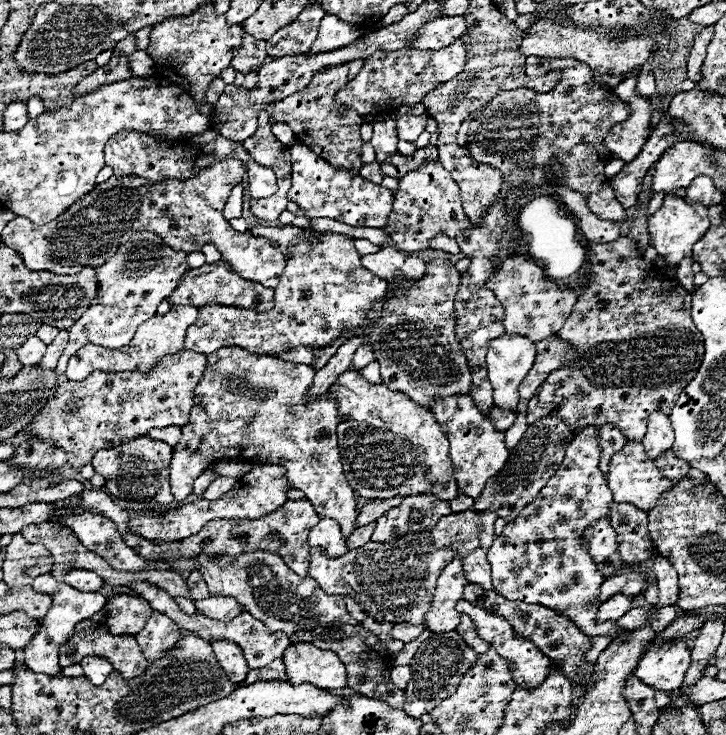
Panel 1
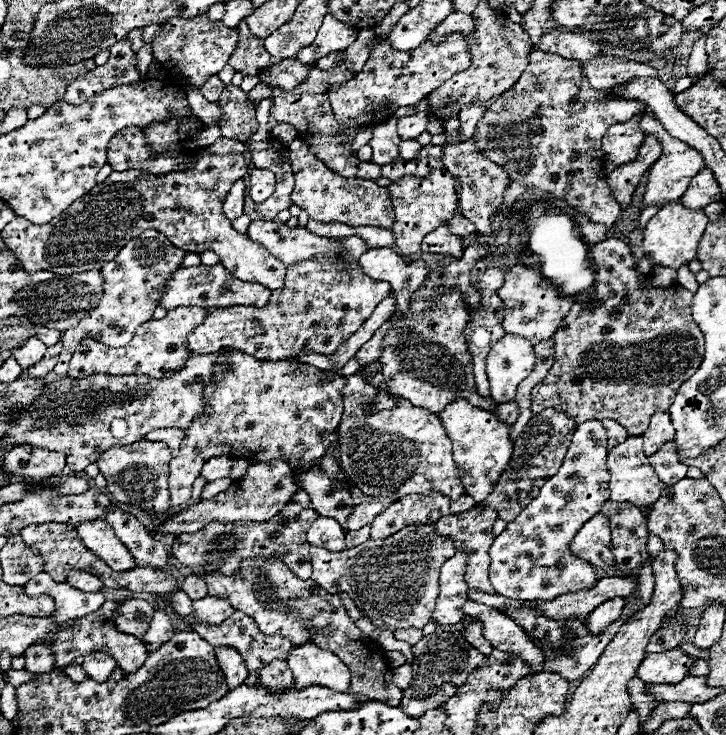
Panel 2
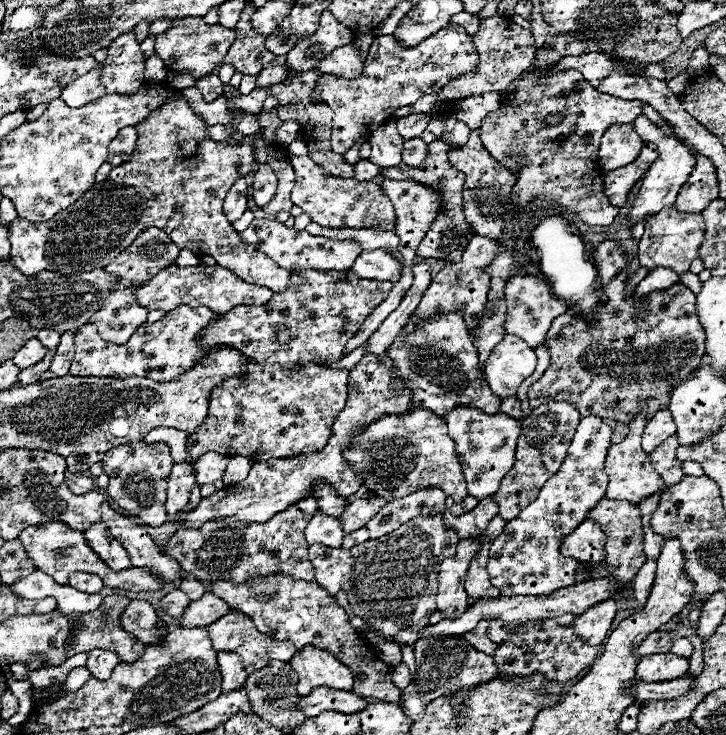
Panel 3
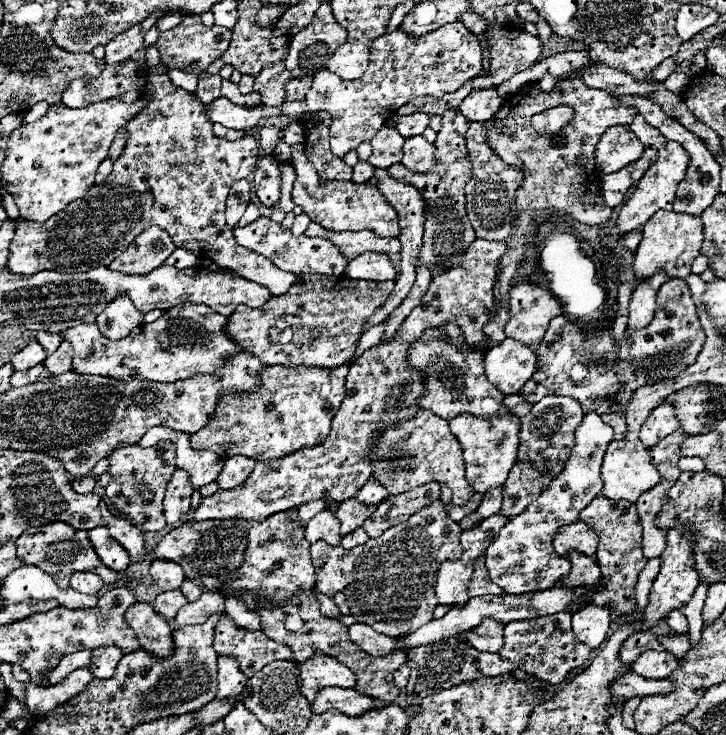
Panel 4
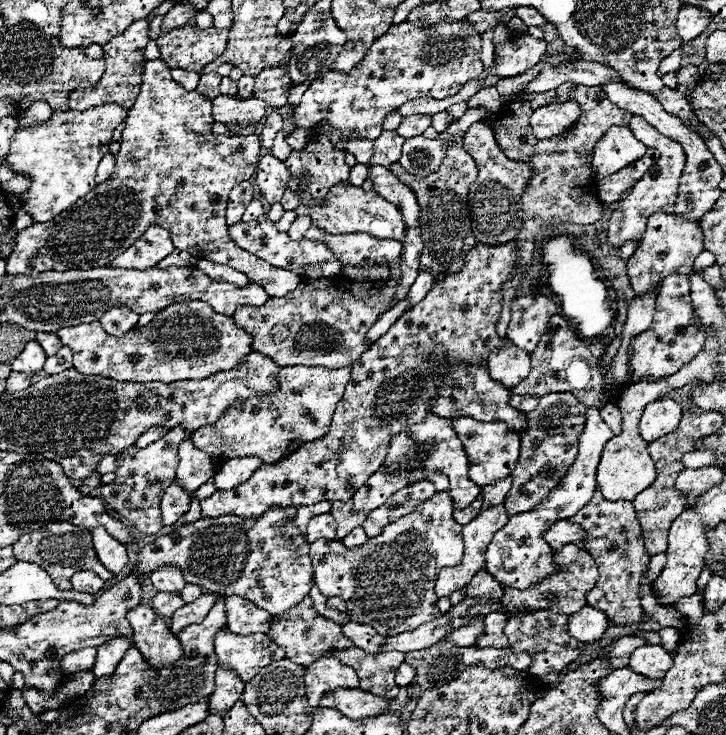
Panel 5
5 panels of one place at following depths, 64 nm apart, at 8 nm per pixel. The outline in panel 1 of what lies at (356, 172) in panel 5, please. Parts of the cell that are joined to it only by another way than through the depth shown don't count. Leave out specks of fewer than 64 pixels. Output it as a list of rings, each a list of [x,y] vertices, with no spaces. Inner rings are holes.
[[[374,162],[374,164],[364,164],[362,168],[360,168],[360,176],[362,178],[366,178],[366,180],[372,180],[374,184],[380,184],[382,182],[382,172],[380,172],[380,168],[378,168],[378,162]]]

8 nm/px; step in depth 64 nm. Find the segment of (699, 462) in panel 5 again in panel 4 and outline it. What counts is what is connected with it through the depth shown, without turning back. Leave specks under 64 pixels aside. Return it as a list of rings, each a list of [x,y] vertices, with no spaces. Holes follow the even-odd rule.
[[[680,458],[679,467],[682,471],[700,472],[705,469],[704,461],[701,458]]]

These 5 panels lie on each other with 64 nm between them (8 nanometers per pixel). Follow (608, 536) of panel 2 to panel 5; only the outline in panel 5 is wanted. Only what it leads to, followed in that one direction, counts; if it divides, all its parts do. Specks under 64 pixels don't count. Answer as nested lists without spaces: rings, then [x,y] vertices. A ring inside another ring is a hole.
[[[560,520],[558,524],[550,526],[548,532],[544,534],[544,540],[554,548],[554,550],[562,550],[566,544],[576,544],[578,548],[586,548],[584,540],[586,540],[586,534],[582,530],[582,526],[578,524],[572,524],[568,520]]]

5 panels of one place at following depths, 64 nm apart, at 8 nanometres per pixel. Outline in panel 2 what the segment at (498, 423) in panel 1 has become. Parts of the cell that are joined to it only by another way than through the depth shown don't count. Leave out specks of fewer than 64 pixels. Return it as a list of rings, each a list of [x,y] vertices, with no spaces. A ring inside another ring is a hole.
[[[510,402],[510,404],[498,404],[496,408],[494,408],[494,412],[492,412],[500,422],[504,422],[504,424],[514,424],[516,422],[516,418],[518,418],[518,406],[516,406],[516,402]]]

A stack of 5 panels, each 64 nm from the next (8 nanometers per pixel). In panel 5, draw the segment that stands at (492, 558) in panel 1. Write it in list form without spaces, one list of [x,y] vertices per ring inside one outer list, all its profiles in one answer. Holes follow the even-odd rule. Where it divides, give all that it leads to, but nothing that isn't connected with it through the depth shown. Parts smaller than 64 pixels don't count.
[[[590,408],[586,412],[586,424],[584,424],[582,436],[578,438],[578,456],[574,464],[570,466],[570,470],[566,472],[566,476],[560,480],[560,484],[554,486],[554,492],[550,492],[546,500],[538,504],[534,510],[518,514],[518,516],[510,516],[508,524],[502,526],[494,534],[492,542],[488,544],[486,570],[494,576],[494,580],[498,580],[506,588],[526,590],[532,584],[540,584],[542,580],[546,580],[546,576],[552,576],[558,570],[554,562],[554,550],[544,540],[544,532],[560,520],[570,520],[574,512],[578,512],[590,502],[594,490],[598,490],[596,470],[598,470],[598,460],[602,456],[602,448],[612,436],[614,434],[610,426],[604,424],[604,420],[600,418],[600,410]]]

